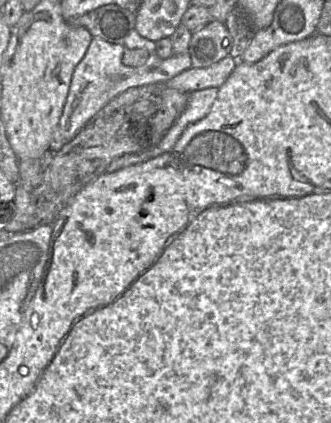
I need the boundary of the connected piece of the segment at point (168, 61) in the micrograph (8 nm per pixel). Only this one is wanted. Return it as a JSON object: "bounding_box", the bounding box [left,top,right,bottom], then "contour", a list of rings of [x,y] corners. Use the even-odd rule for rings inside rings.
{"bounding_box":[59,29,191,145],"contour":[[[135,29],[131,31],[122,43],[110,43],[99,37],[91,39],[85,55],[74,69],[59,120],[64,145],[70,142],[96,113],[119,94],[137,86],[163,84],[191,67],[191,56],[188,51],[163,59],[157,55],[154,41],[142,37]],[[132,49],[146,49],[148,51],[148,58],[143,65],[124,65],[123,55],[127,50]]]}

